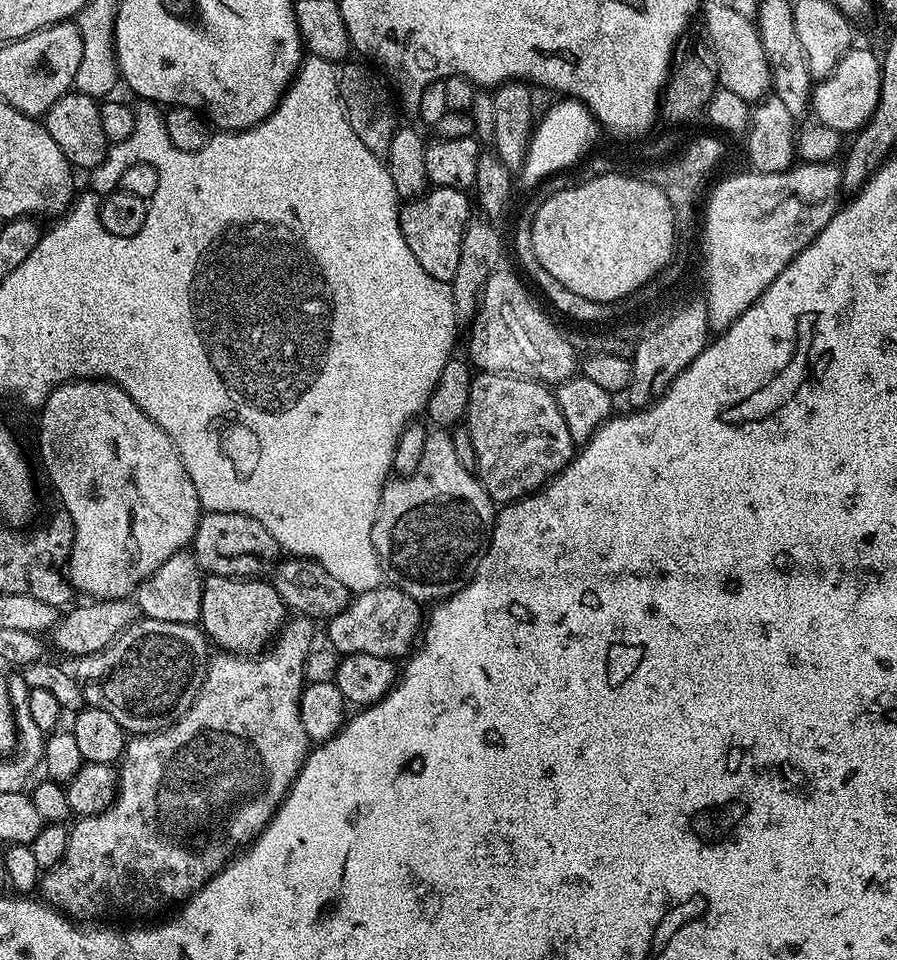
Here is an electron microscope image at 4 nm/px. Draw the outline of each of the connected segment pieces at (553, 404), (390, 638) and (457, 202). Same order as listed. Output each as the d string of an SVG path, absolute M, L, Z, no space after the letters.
M477 371L472 378L466 423L477 455L475 475L497 505L512 504L523 496L540 491L562 472L578 451L578 445L566 430L566 418L558 406L553 389L539 380L511 376L508 372Z
M381 586L357 592L348 601L347 608L327 621L327 643L336 654L378 654L378 658L387 660L397 658L396 656L407 657L422 632L420 608L417 600L401 588Z
M432 188L431 190L425 192L423 196L417 196L416 199L407 201L407 203L405 203L403 207L401 207L400 225L402 226L402 238L406 238L406 246L410 246L410 251L414 253L414 258L418 258L418 263L422 265L422 270L426 270L426 274L430 274L430 278L438 278L439 280L446 280L450 282L454 278L454 273L458 271L458 254L462 250L462 234L464 233L465 228L468 227L468 221L470 219L470 213L468 213L468 198L470 202L470 196L467 191L459 192L458 190L454 190L453 188Z

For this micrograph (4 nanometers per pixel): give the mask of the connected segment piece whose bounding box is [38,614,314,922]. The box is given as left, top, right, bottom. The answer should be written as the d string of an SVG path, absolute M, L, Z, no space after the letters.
M296 614L280 629L271 646L255 654L217 651L208 661L204 685L200 687L199 694L184 715L169 728L133 735L125 743L122 763L118 768L116 800L106 810L93 816L79 817L75 821L77 824L71 825L66 842L66 854L62 854L62 862L58 862L58 866L47 869L38 885L39 895L47 903L51 904L56 911L64 913L65 916L77 922L99 921L96 919L103 914L104 908L128 907L137 908L140 912L156 912L159 908L170 907L171 904L179 906L189 900L206 882L210 882L210 878L218 875L233 856L260 835L261 830L272 821L276 811L280 809L281 802L286 798L290 786L296 781L296 776L300 773L300 768L310 751L308 735L306 730L302 730L300 694L304 691L307 658L314 644L311 640L312 626L314 624L311 619Z

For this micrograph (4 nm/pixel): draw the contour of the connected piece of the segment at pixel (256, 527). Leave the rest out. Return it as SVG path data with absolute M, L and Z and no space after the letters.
M204 512L196 527L190 551L196 557L201 573L245 578L260 578L271 573L282 556L280 545L274 542L262 522L237 512Z

